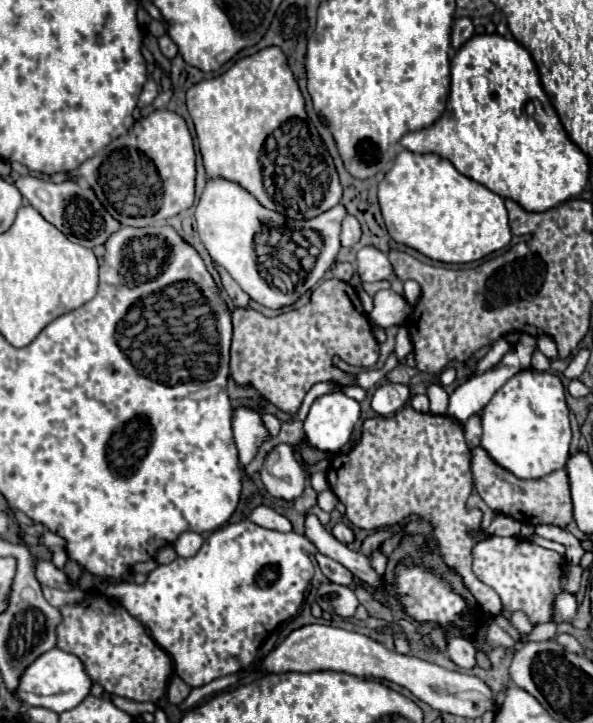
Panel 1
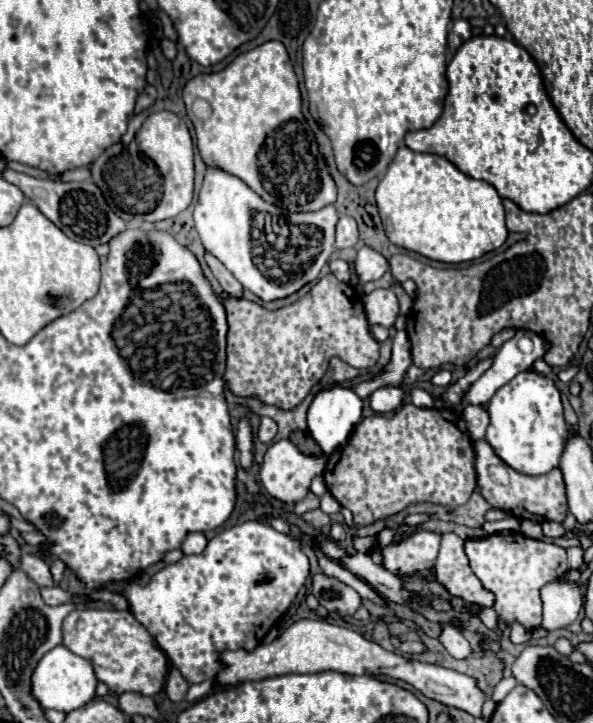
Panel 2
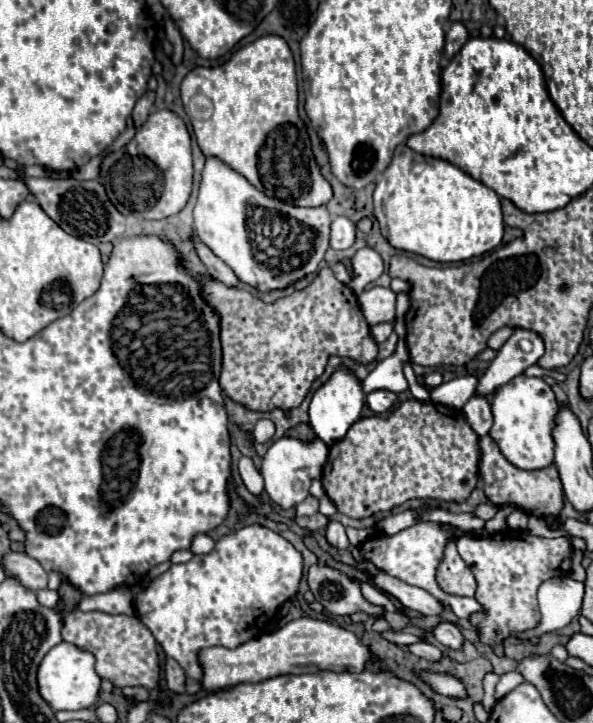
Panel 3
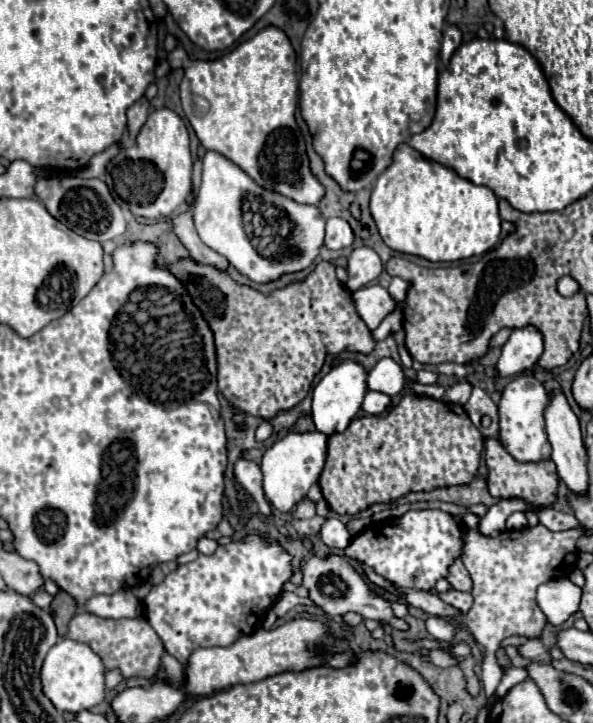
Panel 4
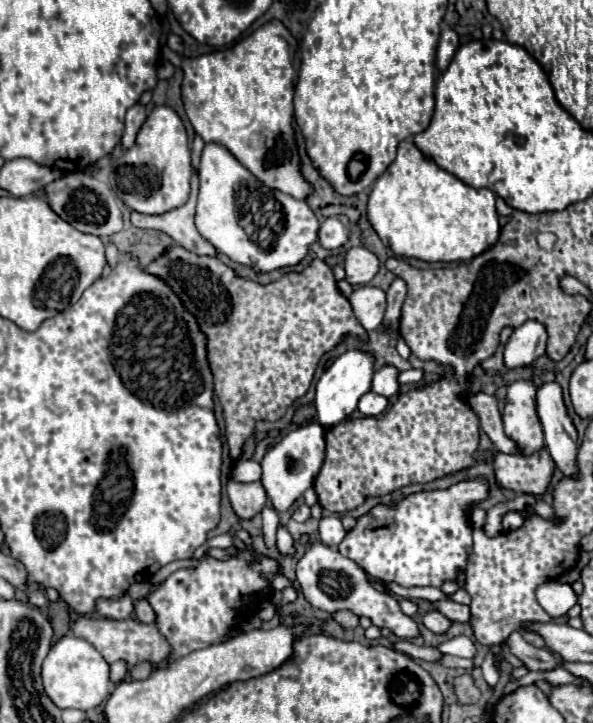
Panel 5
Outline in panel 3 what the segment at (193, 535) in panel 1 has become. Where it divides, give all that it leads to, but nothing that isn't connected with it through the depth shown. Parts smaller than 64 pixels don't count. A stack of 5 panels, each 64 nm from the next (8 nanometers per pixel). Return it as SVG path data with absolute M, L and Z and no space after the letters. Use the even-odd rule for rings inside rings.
M198 534L194 540L192 540L192 552L194 554L206 554L206 552L210 552L212 550L212 546L214 546L214 540L210 538L210 536L206 536L206 534Z

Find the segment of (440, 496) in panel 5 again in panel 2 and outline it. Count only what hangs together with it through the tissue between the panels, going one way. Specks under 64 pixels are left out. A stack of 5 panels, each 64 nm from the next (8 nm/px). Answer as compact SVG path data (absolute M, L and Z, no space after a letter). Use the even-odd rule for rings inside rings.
M416 530L406 534L400 542L392 542L382 548L382 566L402 578L422 576L424 580L430 580L438 550L440 534Z

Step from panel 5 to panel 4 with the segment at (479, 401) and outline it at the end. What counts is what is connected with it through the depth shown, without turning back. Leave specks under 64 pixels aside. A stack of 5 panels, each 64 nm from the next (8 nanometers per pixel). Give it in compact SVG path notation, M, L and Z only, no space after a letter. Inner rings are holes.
M474 388L472 396L464 404L464 410L468 412L470 420L476 424L476 428L486 438L500 440L500 432L498 432L498 420L500 420L498 418L498 406L494 404L494 400L484 390Z

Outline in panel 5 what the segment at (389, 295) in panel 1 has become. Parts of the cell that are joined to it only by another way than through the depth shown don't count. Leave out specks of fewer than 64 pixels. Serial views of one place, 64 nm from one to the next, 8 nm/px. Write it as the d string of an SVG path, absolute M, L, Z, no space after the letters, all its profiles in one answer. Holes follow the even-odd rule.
M360 286L350 294L352 310L366 330L376 330L384 318L386 294L374 286Z

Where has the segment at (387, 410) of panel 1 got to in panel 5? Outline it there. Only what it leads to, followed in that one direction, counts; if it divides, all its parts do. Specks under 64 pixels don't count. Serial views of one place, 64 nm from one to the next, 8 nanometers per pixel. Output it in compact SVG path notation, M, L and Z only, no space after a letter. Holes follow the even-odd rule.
M368 392L358 400L358 410L364 416L378 416L386 410L386 406L388 406L388 400L376 392Z

